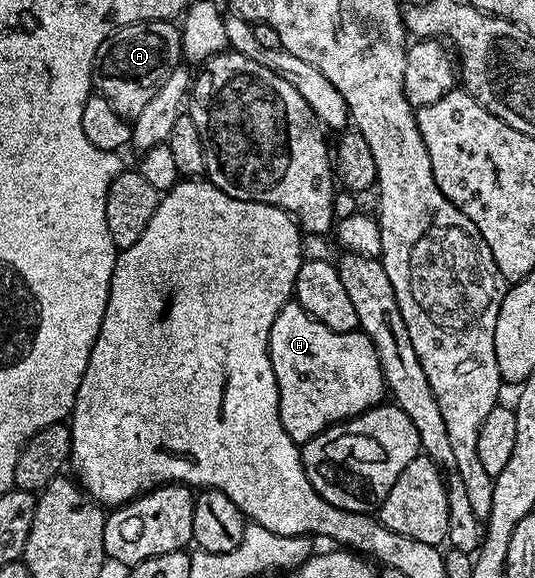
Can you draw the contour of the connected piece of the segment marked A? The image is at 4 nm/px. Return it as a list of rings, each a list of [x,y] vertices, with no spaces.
[[[160,20],[157,22],[134,22],[128,26],[123,26],[120,30],[114,30],[109,37],[97,48],[97,56],[93,60],[91,69],[91,85],[94,93],[100,94],[122,118],[133,120],[143,109],[153,96],[157,96],[157,88],[169,76],[169,72],[180,65],[183,40],[181,30],[174,21]]]

